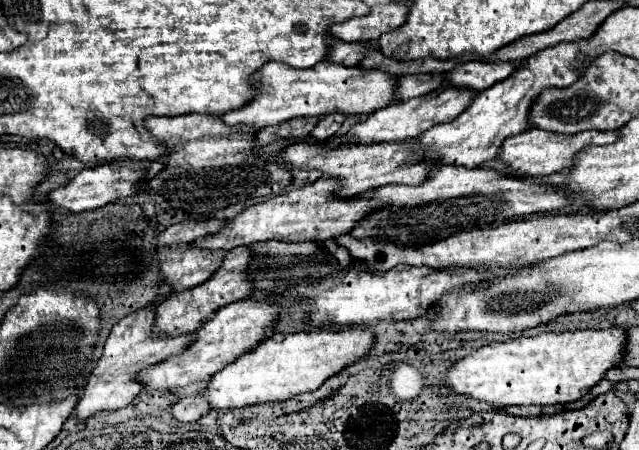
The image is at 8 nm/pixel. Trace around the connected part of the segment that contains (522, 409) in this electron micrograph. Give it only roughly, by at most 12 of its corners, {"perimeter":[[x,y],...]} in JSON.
{"perimeter":[[510,406],[512,416],[540,416],[542,406]]}

